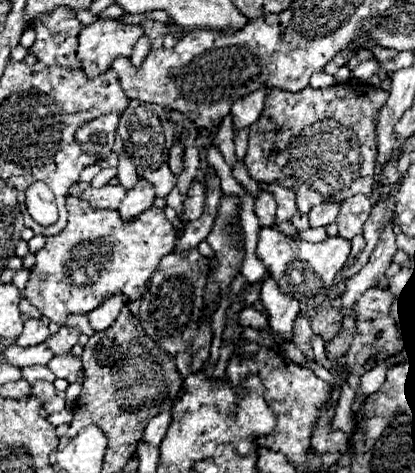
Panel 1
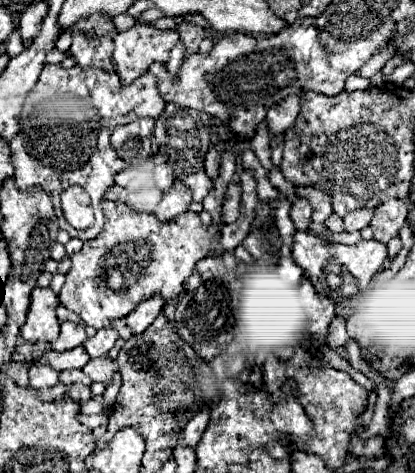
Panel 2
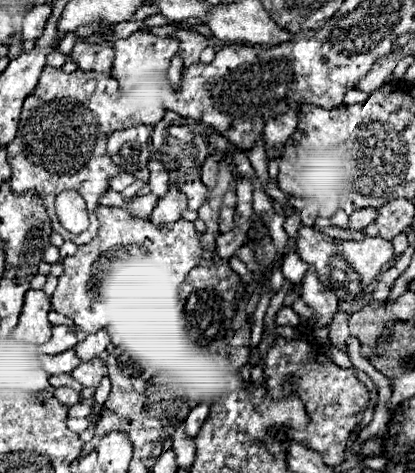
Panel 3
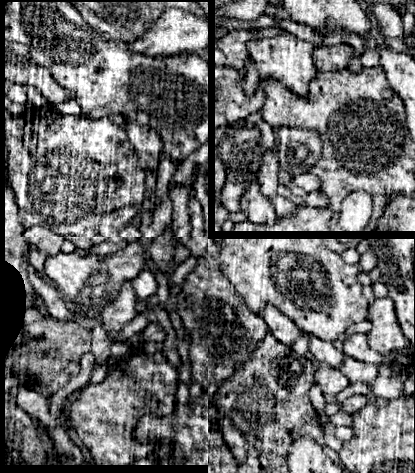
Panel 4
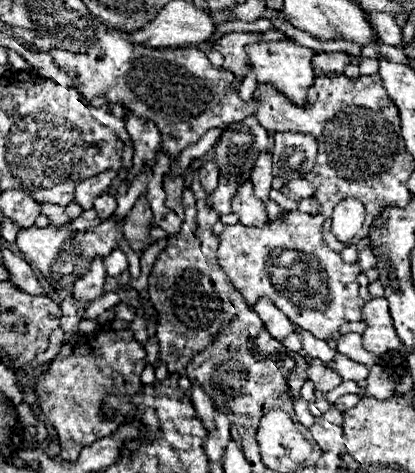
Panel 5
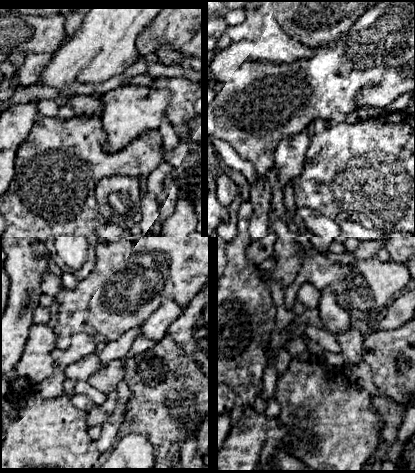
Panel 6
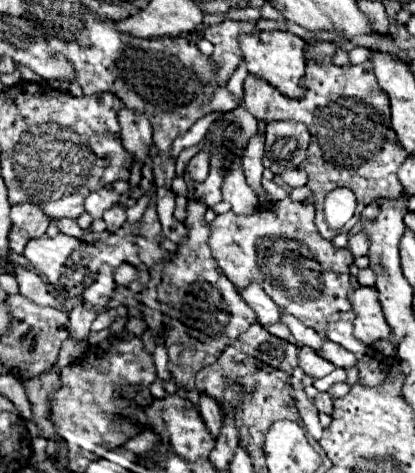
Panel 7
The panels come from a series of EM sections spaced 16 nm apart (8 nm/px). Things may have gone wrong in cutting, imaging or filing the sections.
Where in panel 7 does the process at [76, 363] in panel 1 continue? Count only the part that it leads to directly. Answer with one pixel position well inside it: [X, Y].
[311, 363]

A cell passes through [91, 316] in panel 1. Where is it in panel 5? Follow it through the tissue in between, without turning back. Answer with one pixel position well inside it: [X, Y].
[276, 324]

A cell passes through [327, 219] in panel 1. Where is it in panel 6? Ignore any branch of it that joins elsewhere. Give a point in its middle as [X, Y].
[369, 249]

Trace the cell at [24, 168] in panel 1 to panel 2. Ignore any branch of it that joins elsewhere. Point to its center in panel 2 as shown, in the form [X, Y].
[64, 138]

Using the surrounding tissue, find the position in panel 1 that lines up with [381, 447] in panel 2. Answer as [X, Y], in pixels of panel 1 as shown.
[345, 444]

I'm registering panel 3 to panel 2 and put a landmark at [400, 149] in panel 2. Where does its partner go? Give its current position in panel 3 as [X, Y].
[409, 148]

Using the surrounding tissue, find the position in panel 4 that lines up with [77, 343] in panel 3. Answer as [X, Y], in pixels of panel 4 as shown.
[342, 352]

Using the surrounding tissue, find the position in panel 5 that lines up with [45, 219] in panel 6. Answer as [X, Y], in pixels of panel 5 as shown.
[367, 177]

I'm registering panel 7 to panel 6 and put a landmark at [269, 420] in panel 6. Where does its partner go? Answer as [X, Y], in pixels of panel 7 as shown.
[160, 400]

